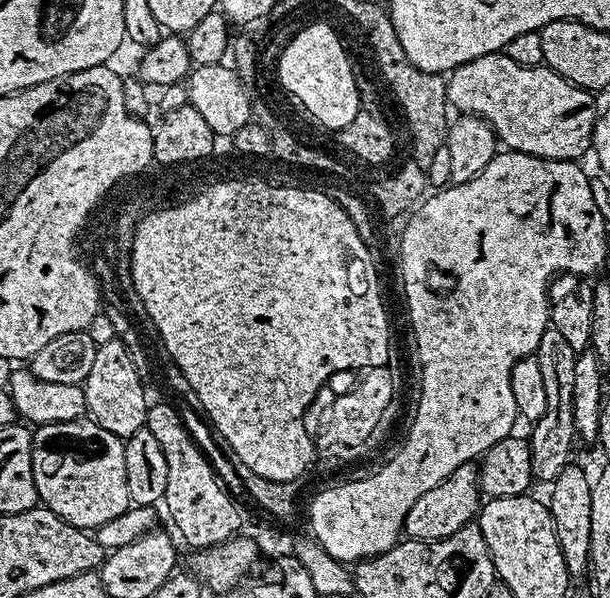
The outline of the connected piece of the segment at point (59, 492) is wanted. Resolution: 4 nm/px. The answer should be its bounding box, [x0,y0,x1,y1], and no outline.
[32,417,132,532]

